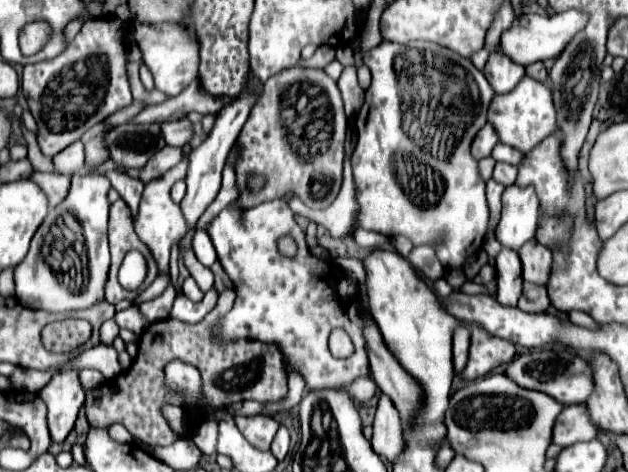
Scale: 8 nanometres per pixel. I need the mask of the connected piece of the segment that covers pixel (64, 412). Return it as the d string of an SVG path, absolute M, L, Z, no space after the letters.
M55 374L39 391L39 397L47 406L47 426L51 440L63 442L75 424L77 412L84 404L85 393L77 382L77 374Z

